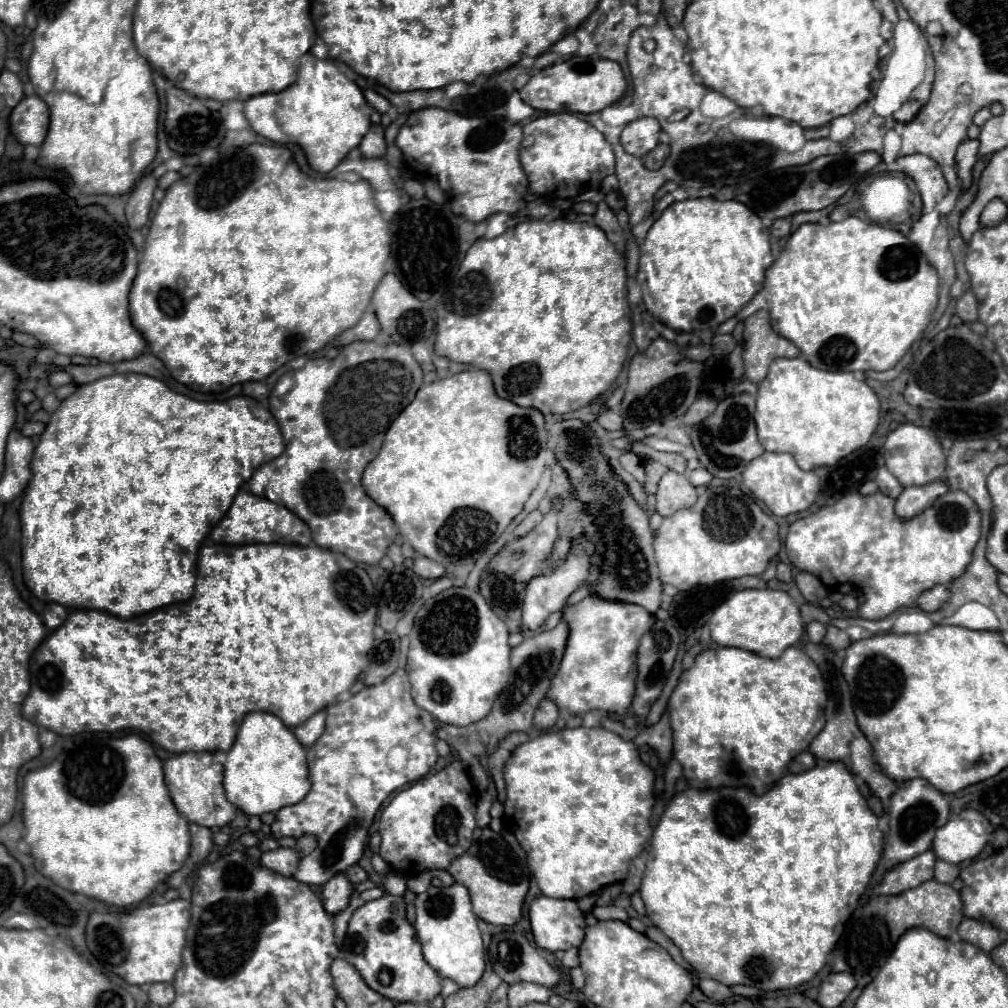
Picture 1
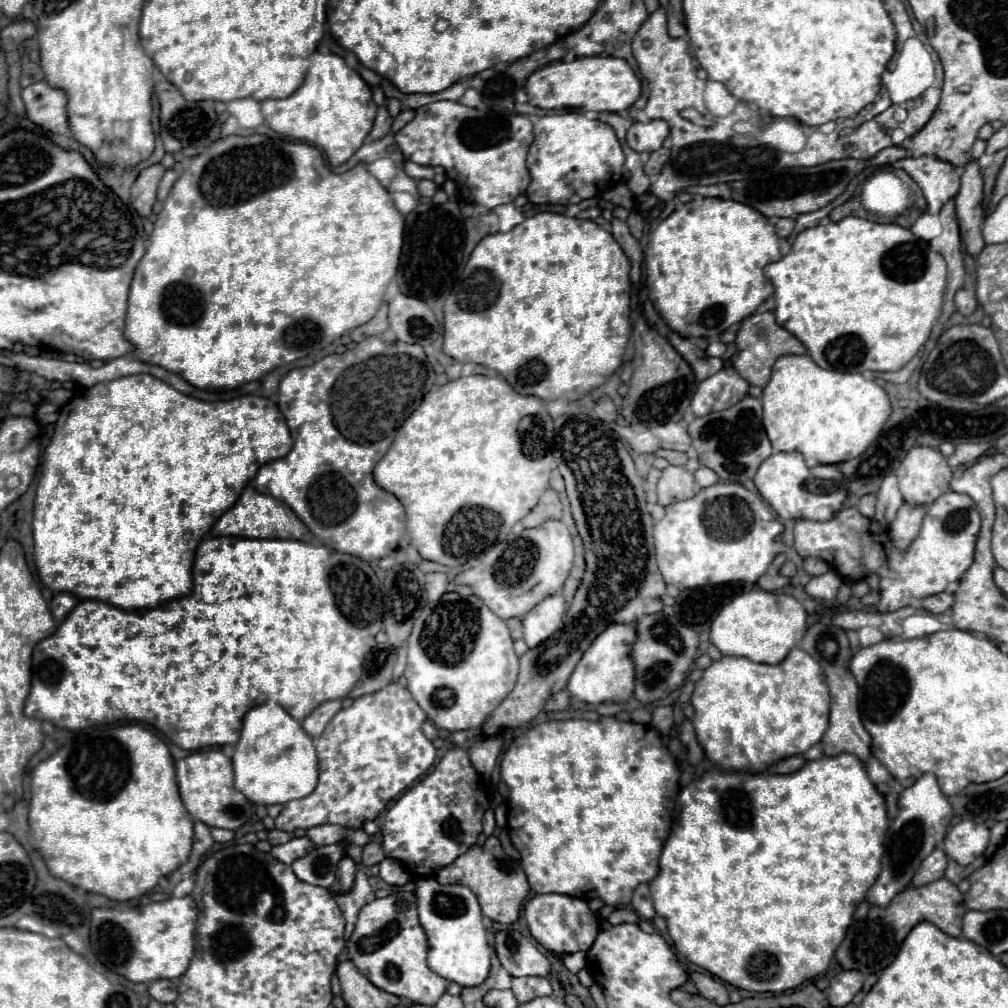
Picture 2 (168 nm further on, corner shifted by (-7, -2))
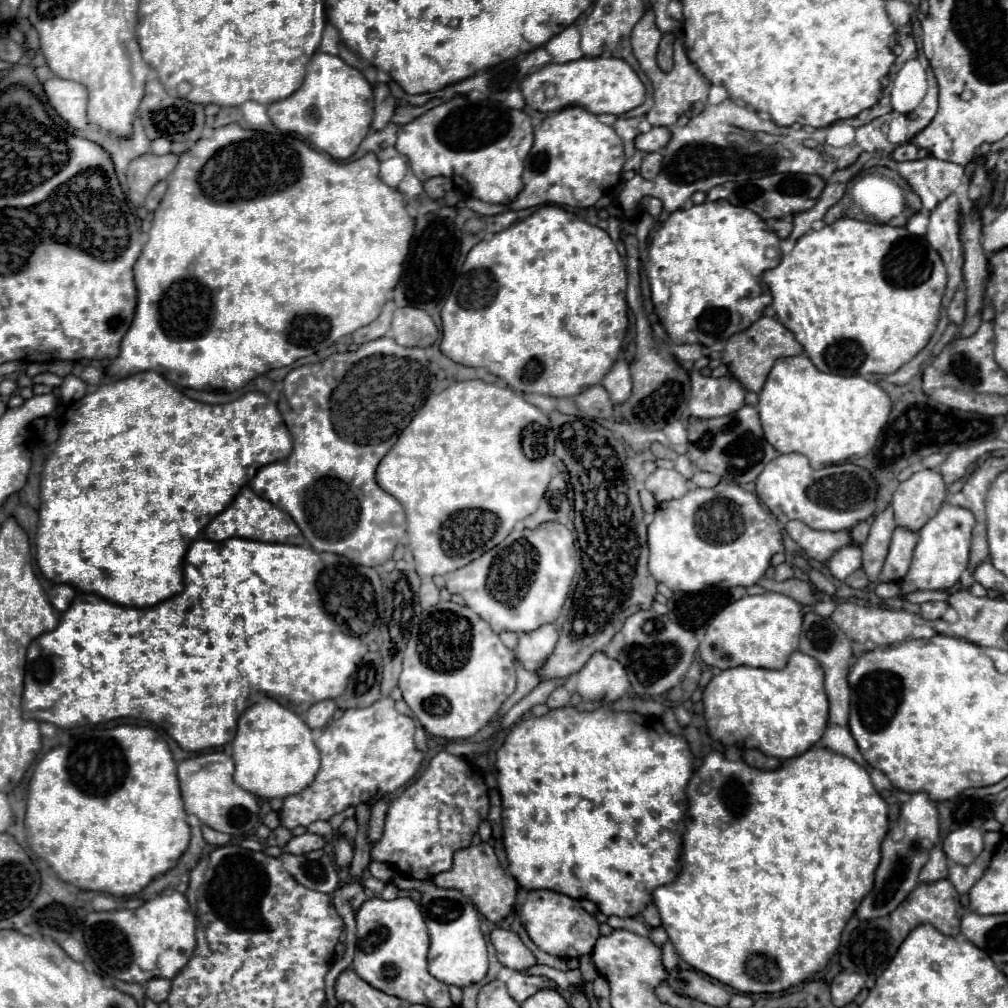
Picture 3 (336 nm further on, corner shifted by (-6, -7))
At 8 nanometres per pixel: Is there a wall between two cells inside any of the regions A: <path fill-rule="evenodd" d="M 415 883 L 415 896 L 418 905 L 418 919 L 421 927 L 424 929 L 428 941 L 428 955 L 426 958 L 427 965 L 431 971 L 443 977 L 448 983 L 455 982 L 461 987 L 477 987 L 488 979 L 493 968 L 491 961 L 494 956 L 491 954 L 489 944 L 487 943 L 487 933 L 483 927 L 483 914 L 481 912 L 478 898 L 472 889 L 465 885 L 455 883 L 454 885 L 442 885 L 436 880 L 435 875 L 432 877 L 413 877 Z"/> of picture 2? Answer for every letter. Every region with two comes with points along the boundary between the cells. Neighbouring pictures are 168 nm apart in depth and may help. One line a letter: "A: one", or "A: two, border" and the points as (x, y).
A: one

